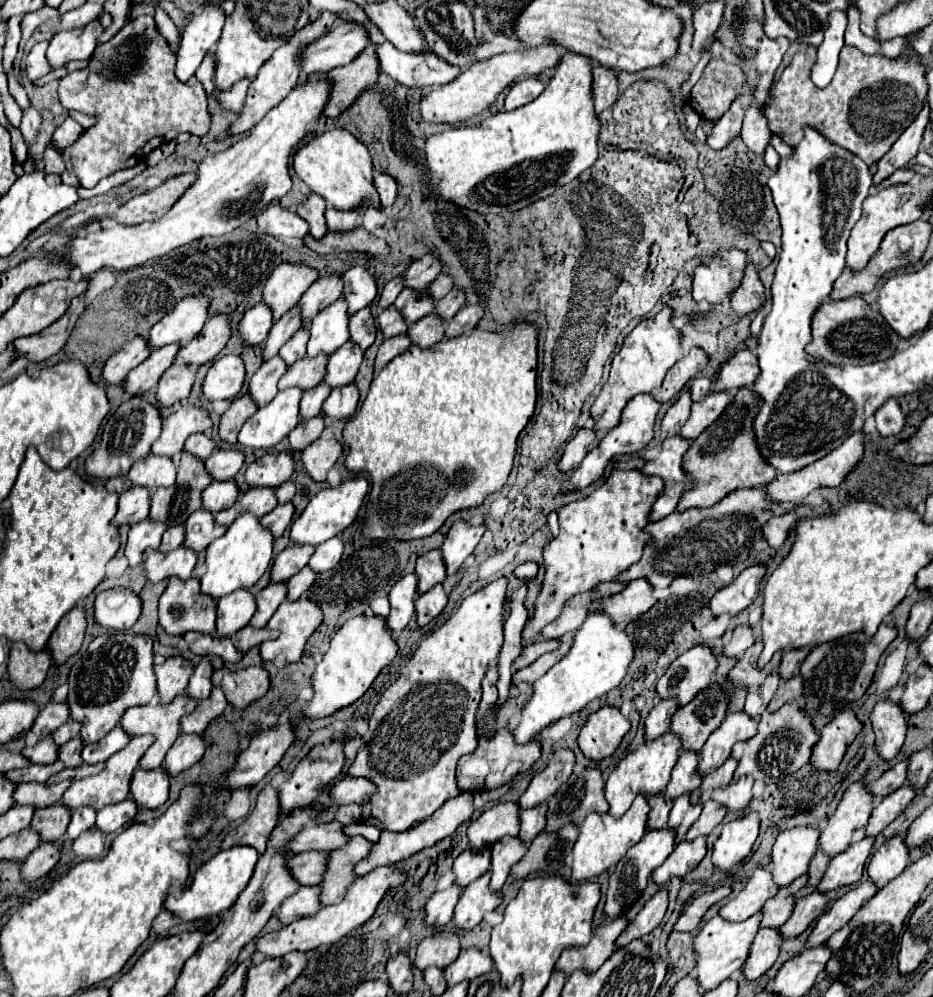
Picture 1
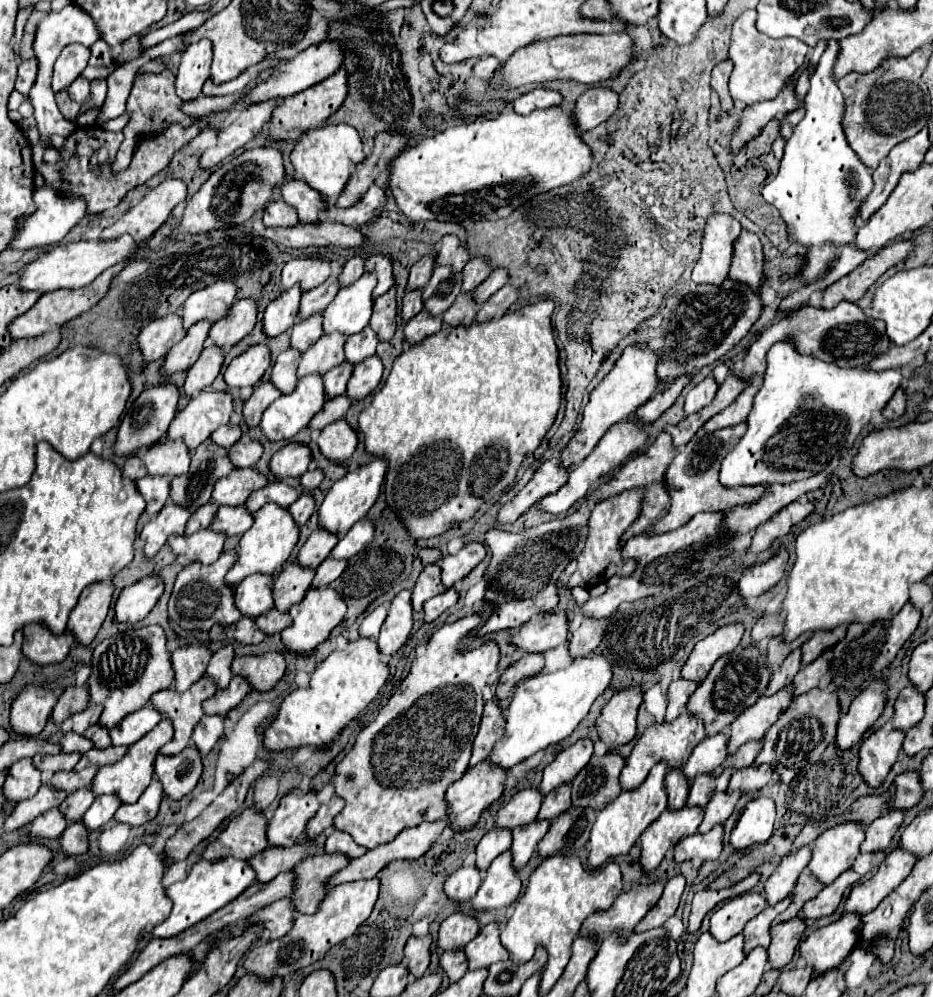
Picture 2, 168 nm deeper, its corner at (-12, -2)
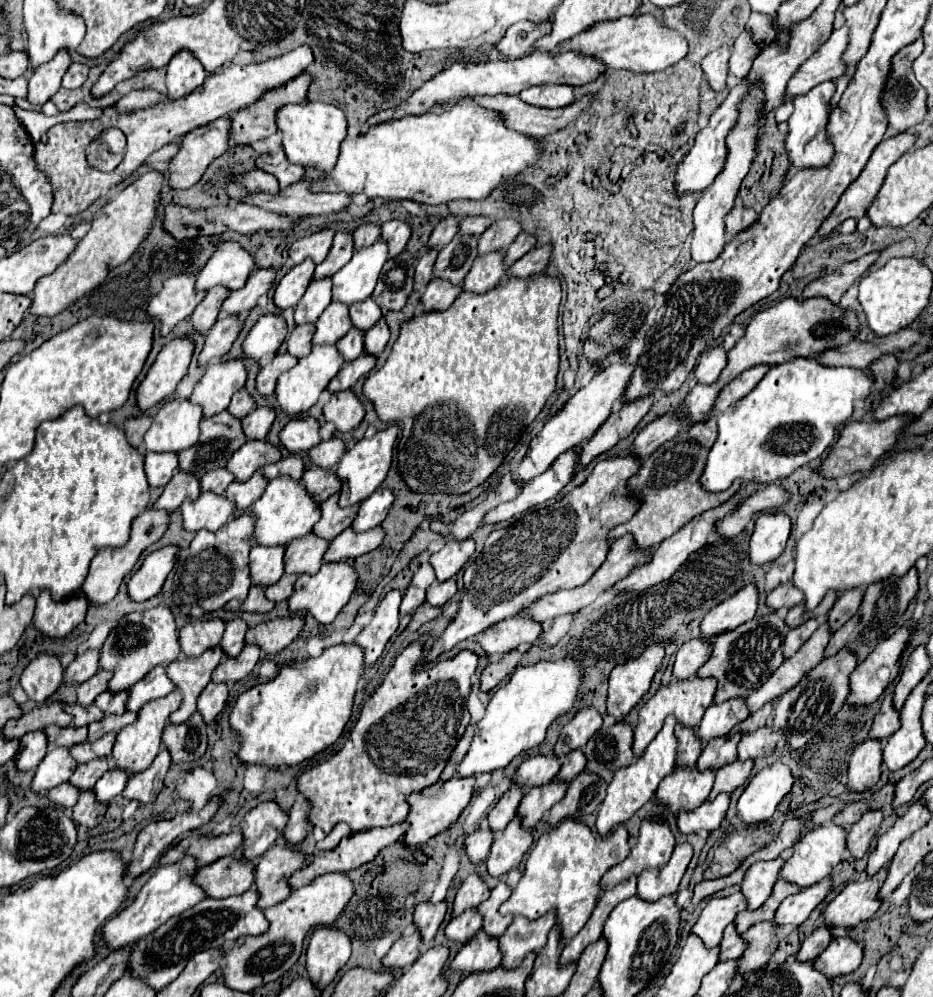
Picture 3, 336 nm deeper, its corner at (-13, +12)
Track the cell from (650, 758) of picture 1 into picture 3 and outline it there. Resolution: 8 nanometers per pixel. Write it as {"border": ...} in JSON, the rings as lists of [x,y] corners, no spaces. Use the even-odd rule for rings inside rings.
{"border":[[[690,678],[684,682],[672,680],[668,686],[660,686],[660,690],[640,708],[640,720],[638,720],[638,726],[634,728],[634,744],[632,744],[634,756],[640,758],[644,754],[644,750],[656,738],[656,734],[660,732],[660,728],[664,726],[664,720],[668,716],[676,716],[676,722],[686,728],[696,728],[700,724],[706,708],[712,704],[714,690],[716,690],[714,678],[706,678],[706,680],[704,678]]]}

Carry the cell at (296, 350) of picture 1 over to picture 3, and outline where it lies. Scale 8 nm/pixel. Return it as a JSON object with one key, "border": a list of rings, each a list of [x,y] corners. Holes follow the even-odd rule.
{"border":[[[324,278],[324,280],[312,280],[306,294],[302,296],[302,300],[296,306],[296,314],[294,320],[296,324],[314,324],[320,314],[328,308],[328,304],[332,302],[332,280]]]}

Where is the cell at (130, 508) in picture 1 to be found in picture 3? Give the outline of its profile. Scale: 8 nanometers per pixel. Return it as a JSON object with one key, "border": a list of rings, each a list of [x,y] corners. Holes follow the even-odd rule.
{"border":[[[146,452],[146,476],[150,488],[166,486],[174,476],[174,468],[178,468],[178,454],[154,454]]]}

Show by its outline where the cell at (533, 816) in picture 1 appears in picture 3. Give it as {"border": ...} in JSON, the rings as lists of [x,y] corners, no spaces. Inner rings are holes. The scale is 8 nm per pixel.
{"border":[[[576,750],[576,752],[570,752],[568,756],[564,756],[562,760],[562,766],[560,766],[560,774],[556,774],[556,778],[560,782],[566,782],[570,784],[586,766],[586,758],[584,758],[584,752],[582,750]]]}

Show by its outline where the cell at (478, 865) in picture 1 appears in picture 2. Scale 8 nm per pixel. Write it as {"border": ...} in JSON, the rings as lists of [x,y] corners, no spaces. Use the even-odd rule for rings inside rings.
{"border":[[[491,828],[481,842],[477,844],[477,864],[479,870],[485,872],[485,868],[503,852],[511,848],[511,830],[509,828]]]}

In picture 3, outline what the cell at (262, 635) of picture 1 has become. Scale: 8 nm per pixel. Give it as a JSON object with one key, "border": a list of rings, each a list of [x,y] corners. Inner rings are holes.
{"border":[[[284,574],[284,576],[278,580],[278,584],[272,584],[270,588],[266,588],[266,596],[268,596],[268,600],[272,600],[272,602],[276,602],[276,604],[288,600],[288,598],[292,596],[294,582],[296,582],[296,576],[288,576],[288,574]]]}

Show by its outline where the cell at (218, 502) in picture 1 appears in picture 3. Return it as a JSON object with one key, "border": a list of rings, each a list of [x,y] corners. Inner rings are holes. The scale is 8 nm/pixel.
{"border":[[[248,440],[244,446],[240,446],[232,458],[228,460],[226,468],[232,472],[234,480],[248,480],[254,472],[264,468],[264,464],[274,464],[280,460],[280,450],[266,440]]]}

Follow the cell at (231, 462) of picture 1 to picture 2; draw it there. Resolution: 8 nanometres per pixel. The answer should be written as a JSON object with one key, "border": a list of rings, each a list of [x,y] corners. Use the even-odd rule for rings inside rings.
{"border":[[[257,440],[237,442],[229,448],[229,458],[235,468],[253,468],[263,454],[263,446]]]}

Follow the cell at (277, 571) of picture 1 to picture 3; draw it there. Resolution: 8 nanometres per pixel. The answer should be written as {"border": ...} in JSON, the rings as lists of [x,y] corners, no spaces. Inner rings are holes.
{"border":[[[334,494],[334,496],[330,496],[328,500],[324,500],[320,504],[320,512],[322,512],[322,516],[320,516],[316,528],[312,528],[312,534],[330,542],[342,530],[346,530],[352,524],[352,520],[354,520],[354,516],[358,512],[358,506],[340,508],[338,506],[338,494]]]}

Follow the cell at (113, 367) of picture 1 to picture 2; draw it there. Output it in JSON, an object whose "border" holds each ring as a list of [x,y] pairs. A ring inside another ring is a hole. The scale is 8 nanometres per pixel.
{"border":[[[175,312],[175,314],[167,314],[163,318],[157,318],[151,324],[147,324],[141,330],[141,334],[137,336],[137,340],[139,340],[139,348],[143,352],[145,362],[153,362],[153,360],[167,356],[171,346],[175,342],[179,342],[179,338],[183,338],[183,336],[185,336],[183,320]]]}

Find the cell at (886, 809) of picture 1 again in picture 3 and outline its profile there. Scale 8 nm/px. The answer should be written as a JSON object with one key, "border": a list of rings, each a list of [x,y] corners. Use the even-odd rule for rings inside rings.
{"border":[[[870,810],[856,824],[852,824],[852,828],[848,832],[848,848],[854,858],[862,858],[868,852],[870,842],[874,838],[874,834],[878,832],[882,820],[884,820],[882,810]]]}

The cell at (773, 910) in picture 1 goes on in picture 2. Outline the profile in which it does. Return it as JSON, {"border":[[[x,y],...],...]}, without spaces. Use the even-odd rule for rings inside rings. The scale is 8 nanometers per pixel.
{"border":[[[785,898],[783,902],[779,902],[777,906],[773,908],[765,908],[759,916],[755,916],[753,920],[749,920],[745,924],[745,928],[741,930],[741,936],[743,936],[743,952],[749,954],[755,946],[763,946],[767,948],[769,946],[769,928],[771,928],[771,922],[775,920],[777,914],[781,914],[785,908],[789,906],[789,898]]]}

